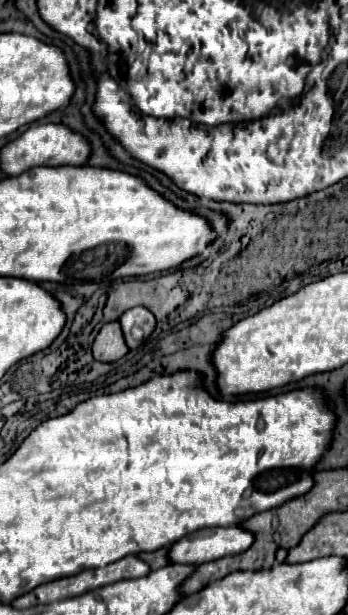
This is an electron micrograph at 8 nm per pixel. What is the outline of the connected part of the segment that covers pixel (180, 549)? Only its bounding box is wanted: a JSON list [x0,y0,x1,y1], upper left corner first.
[168,526,252,566]

